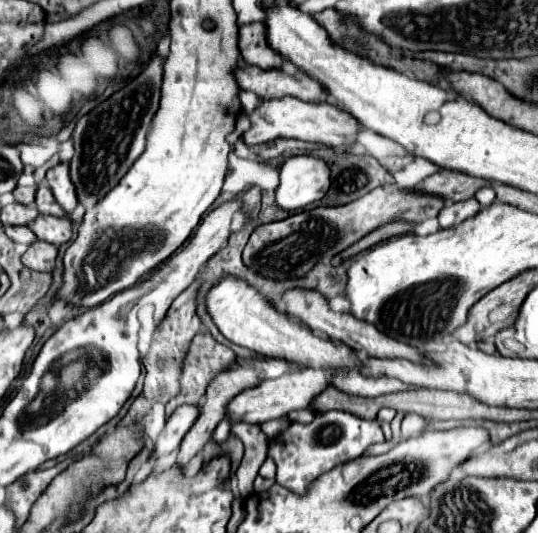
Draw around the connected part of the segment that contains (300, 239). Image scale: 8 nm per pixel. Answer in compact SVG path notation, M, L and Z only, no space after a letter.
M376 187L348 205L316 207L312 211L302 211L288 219L256 227L244 249L244 263L258 275L274 281L300 279L322 259L322 255L326 255L326 261L332 259L354 245L354 241L360 241L362 235L378 229L378 225L386 225L390 221L410 221L410 225L418 225L436 217L442 207L442 197L422 197L422 193L410 193L408 189L388 191L386 187Z

